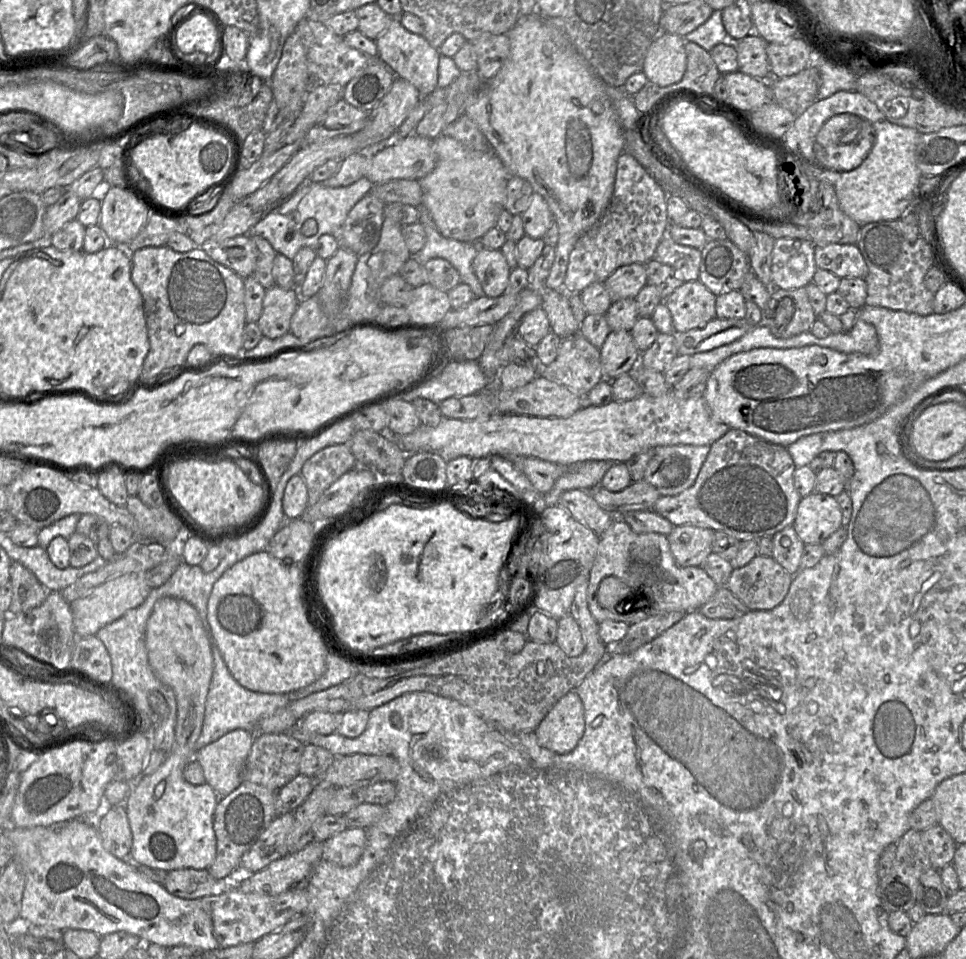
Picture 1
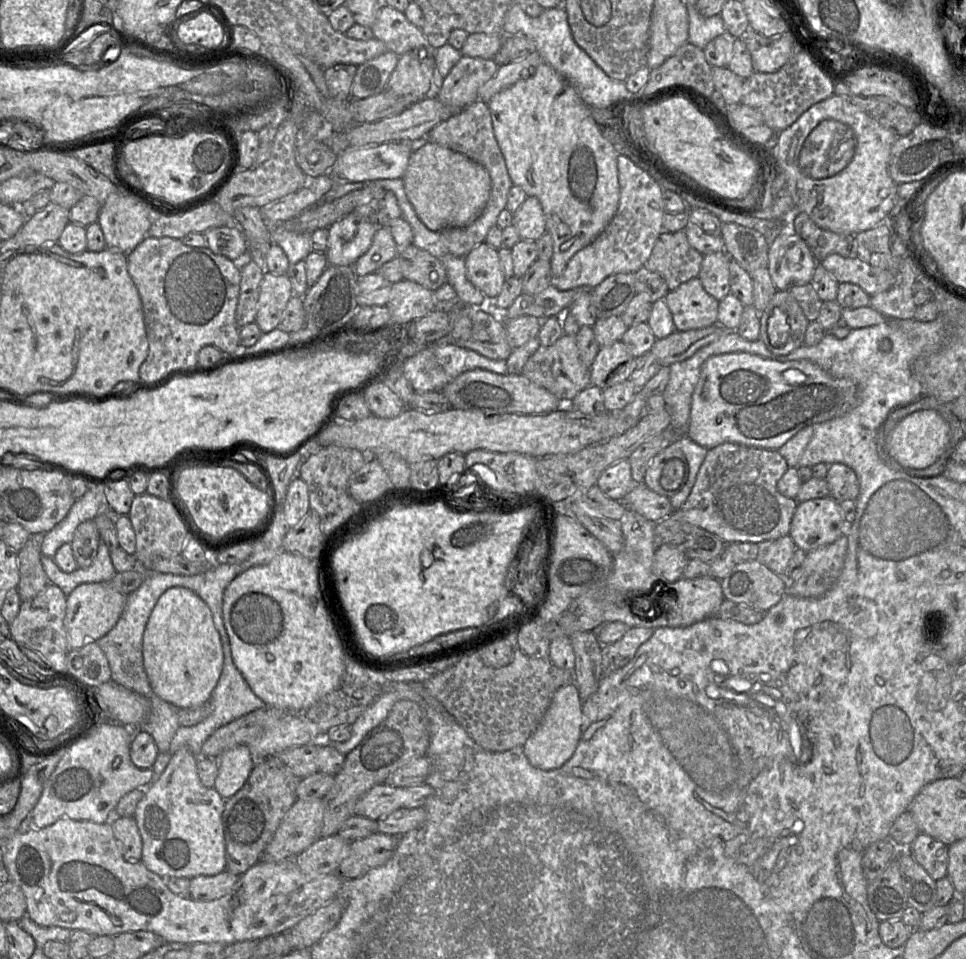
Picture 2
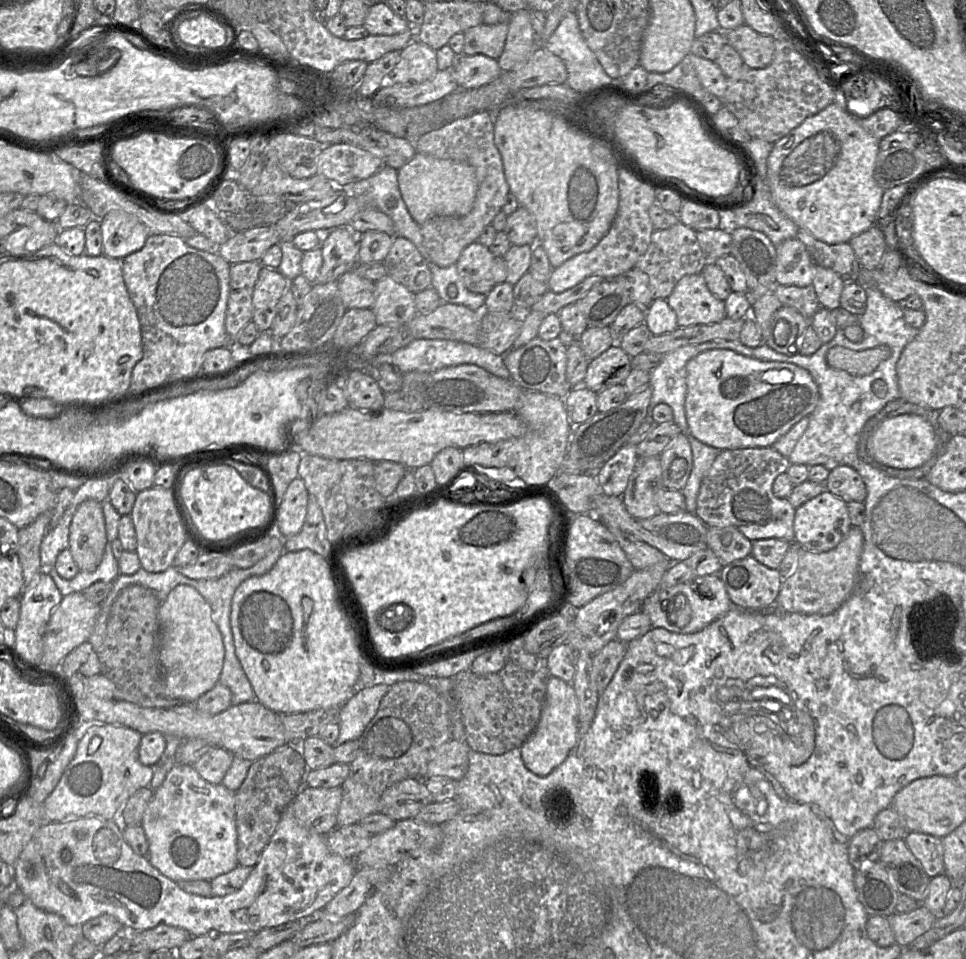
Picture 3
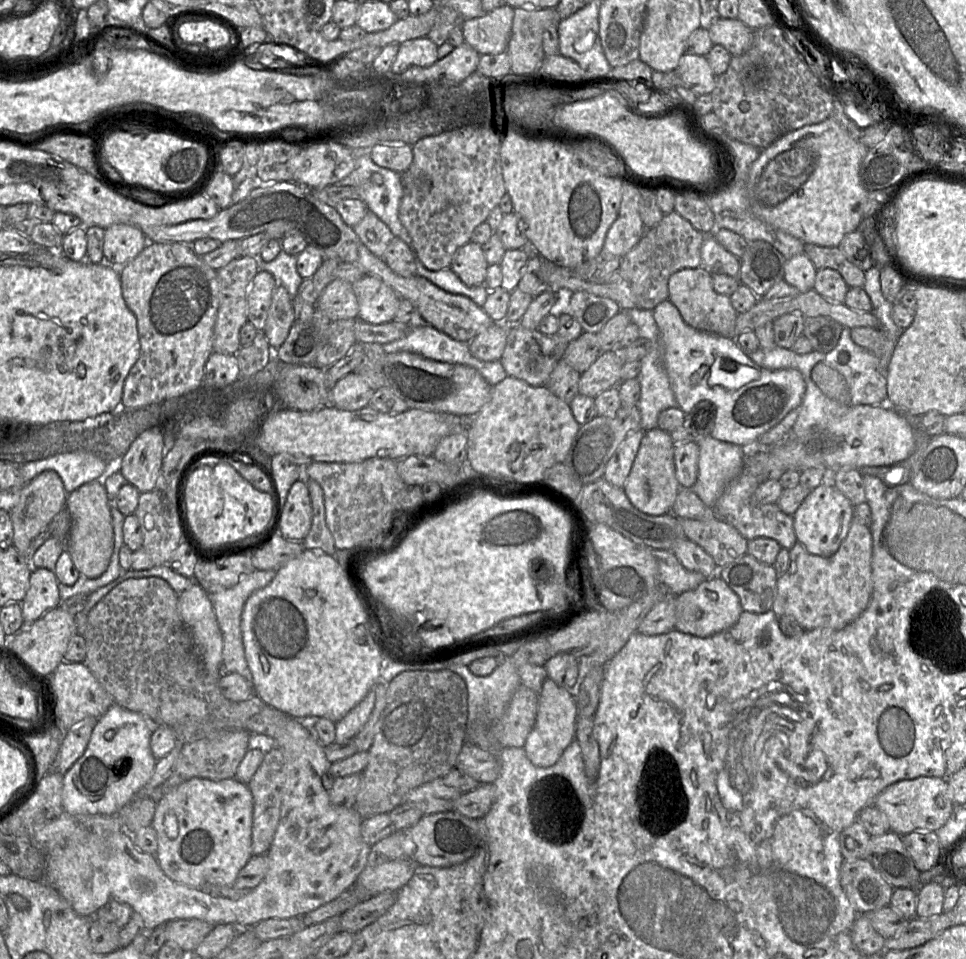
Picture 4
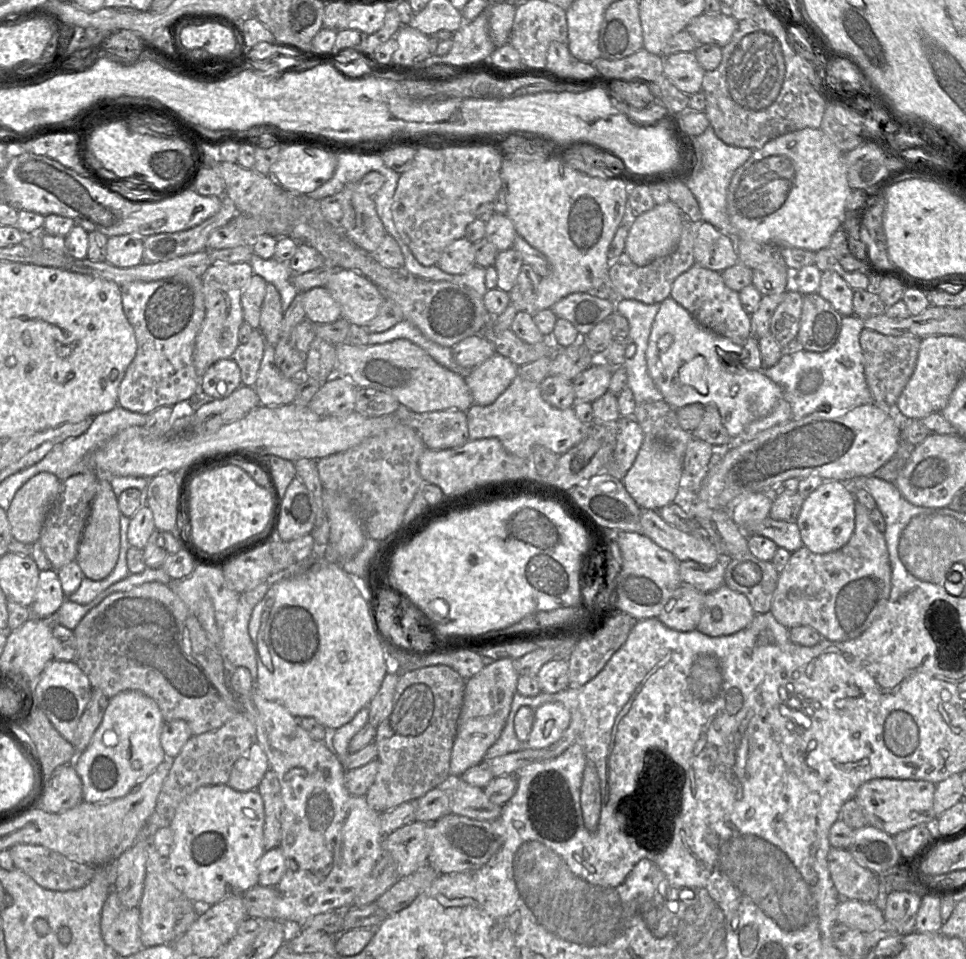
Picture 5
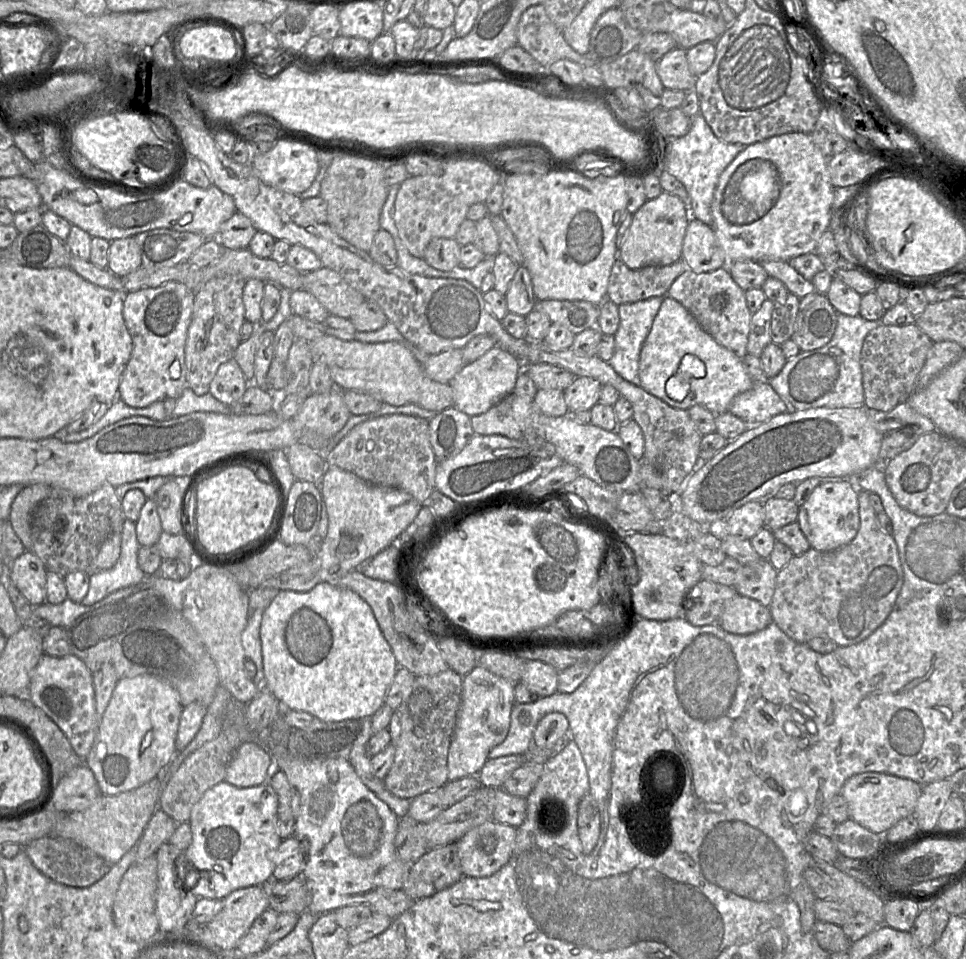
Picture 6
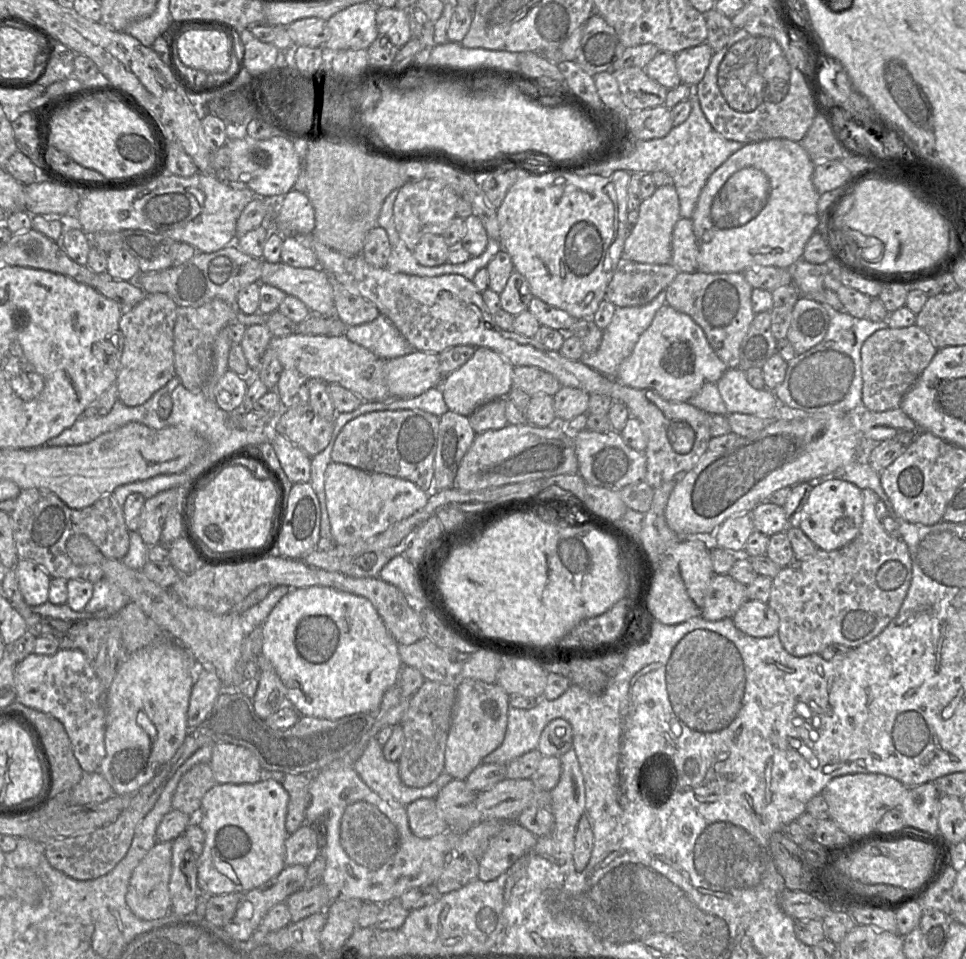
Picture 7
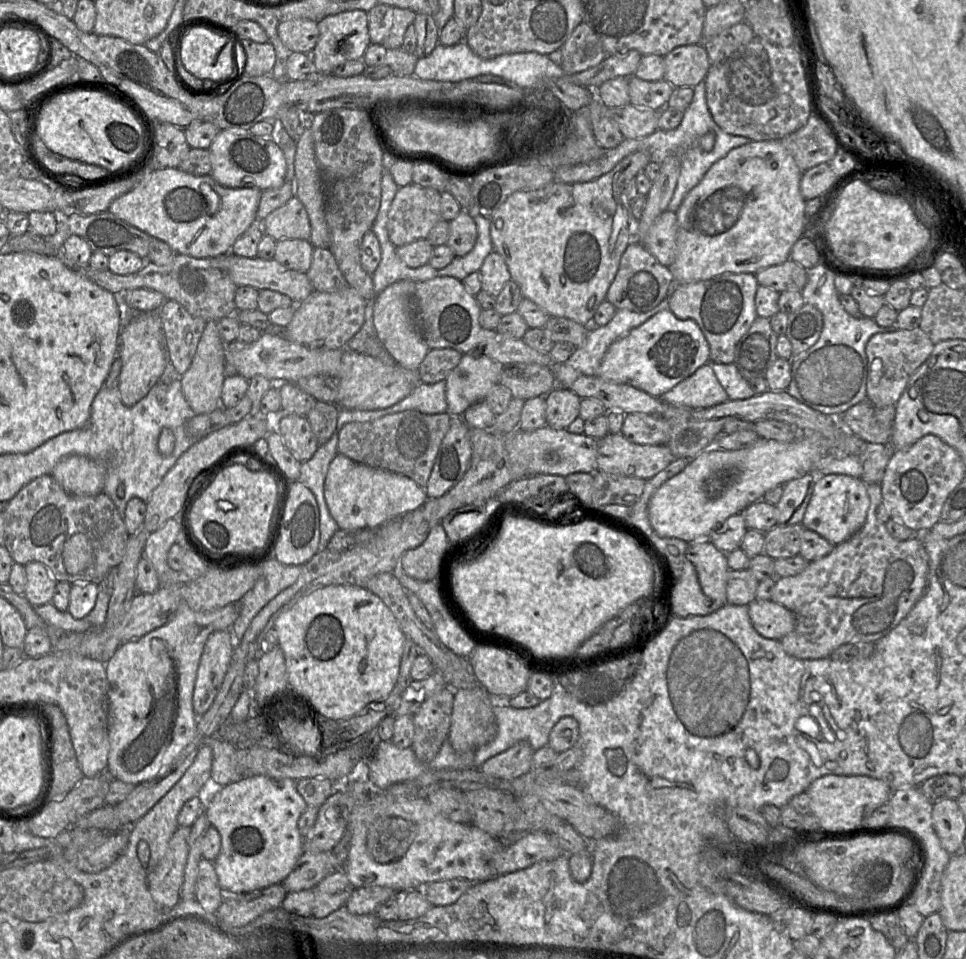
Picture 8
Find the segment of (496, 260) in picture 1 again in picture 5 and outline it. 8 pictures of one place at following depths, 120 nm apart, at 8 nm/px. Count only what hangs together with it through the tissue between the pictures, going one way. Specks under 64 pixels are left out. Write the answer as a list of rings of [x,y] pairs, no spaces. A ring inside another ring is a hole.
[[[465,237],[450,243],[441,253],[436,266],[448,274],[464,274],[475,264],[473,243]]]

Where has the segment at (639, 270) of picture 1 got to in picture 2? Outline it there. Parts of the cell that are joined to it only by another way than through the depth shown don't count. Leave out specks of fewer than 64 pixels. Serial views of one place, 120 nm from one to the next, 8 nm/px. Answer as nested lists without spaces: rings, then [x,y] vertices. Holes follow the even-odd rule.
[[[634,273],[610,275],[591,290],[593,313],[597,319],[621,316],[636,294]]]

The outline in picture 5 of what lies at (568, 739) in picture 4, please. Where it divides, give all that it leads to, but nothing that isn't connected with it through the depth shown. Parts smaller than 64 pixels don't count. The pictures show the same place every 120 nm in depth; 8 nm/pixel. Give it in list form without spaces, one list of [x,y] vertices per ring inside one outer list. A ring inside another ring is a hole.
[[[558,702],[544,703],[535,709],[535,719],[526,746],[546,748],[558,741],[571,722],[571,712]]]

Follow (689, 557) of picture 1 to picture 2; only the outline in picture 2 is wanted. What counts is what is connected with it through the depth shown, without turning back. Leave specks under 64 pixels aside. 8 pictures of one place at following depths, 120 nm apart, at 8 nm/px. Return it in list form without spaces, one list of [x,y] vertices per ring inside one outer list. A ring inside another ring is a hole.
[[[668,544],[657,547],[654,554],[653,572],[665,583],[672,583],[682,578],[689,559],[685,553]]]

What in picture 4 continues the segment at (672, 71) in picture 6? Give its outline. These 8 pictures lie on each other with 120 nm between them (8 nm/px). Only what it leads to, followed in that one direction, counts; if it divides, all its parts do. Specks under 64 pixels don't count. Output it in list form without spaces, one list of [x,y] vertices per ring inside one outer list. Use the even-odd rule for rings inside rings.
[[[684,53],[676,70],[695,95],[710,94],[715,88],[716,76],[705,56]]]

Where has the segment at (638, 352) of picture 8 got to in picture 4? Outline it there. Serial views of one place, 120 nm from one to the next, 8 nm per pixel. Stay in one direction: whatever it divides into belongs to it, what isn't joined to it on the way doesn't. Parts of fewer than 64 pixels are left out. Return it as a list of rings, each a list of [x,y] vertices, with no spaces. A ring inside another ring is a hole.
[[[668,299],[653,309],[653,316],[662,337],[663,365],[675,395],[677,407],[688,415],[699,402],[712,402],[715,406],[714,424],[710,433],[712,438],[749,449],[761,435],[801,405],[806,384],[798,370],[769,370],[758,366],[738,346],[735,339],[699,331],[687,325],[679,310]]]

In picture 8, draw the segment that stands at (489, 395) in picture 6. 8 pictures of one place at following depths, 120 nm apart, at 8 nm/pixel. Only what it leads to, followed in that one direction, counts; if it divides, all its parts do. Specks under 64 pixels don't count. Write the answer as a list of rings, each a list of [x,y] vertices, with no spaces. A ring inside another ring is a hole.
[[[484,354],[463,355],[445,380],[448,413],[462,416],[468,407],[484,400],[489,390],[499,384],[501,368],[501,363]]]

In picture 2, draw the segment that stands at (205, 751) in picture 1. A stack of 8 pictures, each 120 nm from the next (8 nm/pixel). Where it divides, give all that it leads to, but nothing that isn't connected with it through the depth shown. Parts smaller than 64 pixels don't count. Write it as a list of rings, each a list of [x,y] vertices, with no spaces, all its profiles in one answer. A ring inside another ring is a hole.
[[[247,744],[225,750],[216,759],[218,775],[214,788],[227,800],[243,787],[257,761],[252,758]]]

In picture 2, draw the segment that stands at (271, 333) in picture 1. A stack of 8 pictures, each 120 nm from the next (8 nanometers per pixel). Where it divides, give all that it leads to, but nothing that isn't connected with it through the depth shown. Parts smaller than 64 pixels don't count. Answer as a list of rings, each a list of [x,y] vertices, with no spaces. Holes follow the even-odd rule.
[[[265,272],[260,283],[258,310],[255,323],[262,333],[278,328],[288,301],[294,295],[287,275]]]

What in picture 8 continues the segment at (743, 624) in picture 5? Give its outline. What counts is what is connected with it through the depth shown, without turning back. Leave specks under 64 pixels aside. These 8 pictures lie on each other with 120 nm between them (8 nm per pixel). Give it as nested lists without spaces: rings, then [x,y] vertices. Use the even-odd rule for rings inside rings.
[[[754,599],[748,608],[753,627],[764,638],[780,641],[795,628],[795,615],[781,604]]]

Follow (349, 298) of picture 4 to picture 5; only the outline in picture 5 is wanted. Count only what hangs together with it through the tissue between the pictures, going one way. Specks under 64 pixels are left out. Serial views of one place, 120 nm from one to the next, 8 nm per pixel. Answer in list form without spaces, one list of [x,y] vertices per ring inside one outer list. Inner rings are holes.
[[[326,287],[303,292],[303,308],[306,318],[315,324],[333,323],[341,318],[341,308]]]

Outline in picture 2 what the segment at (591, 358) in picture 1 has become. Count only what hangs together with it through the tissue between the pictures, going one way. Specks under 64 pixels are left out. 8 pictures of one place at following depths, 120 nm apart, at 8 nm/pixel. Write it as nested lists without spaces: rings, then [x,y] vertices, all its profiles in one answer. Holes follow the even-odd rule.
[[[566,334],[550,346],[540,346],[524,365],[522,375],[554,394],[564,404],[570,403],[580,391],[591,385],[590,367],[580,358],[576,337]]]

